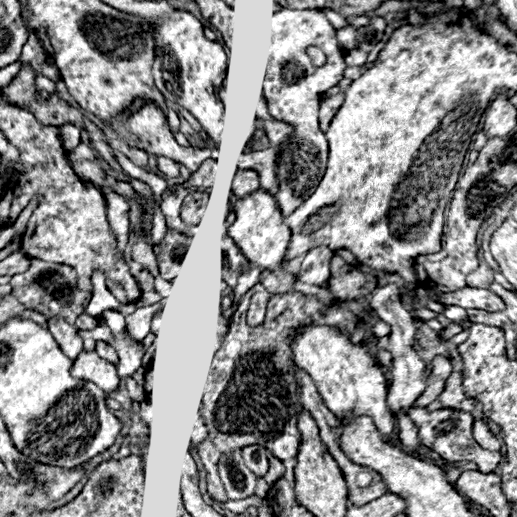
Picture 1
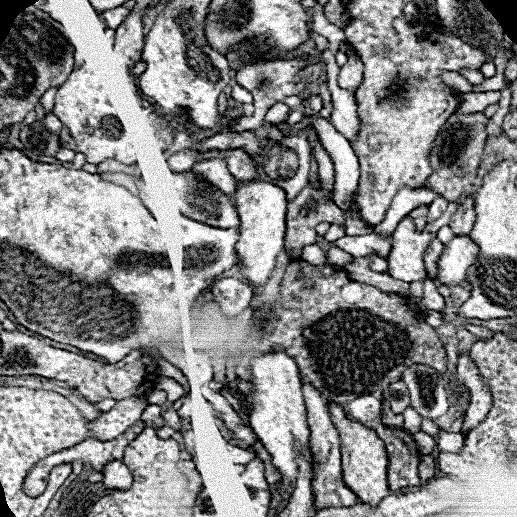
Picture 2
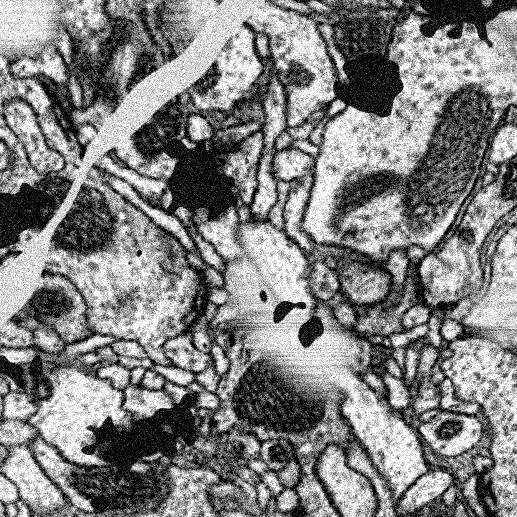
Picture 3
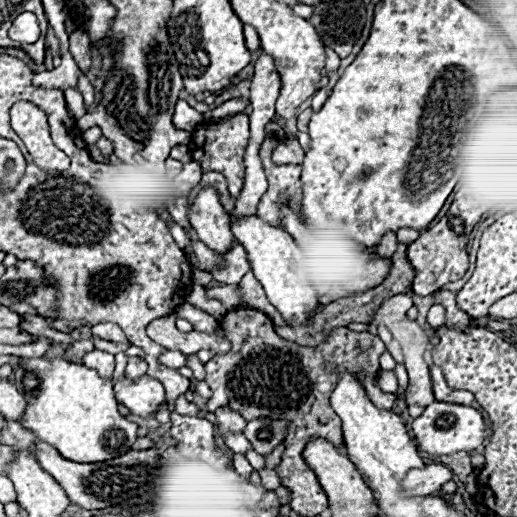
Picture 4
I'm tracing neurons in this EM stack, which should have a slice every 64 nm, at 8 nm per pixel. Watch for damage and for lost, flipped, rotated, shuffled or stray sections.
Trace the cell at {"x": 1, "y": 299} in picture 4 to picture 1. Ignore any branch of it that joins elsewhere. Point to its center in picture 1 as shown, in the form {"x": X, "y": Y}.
{"x": 52, "y": 289}

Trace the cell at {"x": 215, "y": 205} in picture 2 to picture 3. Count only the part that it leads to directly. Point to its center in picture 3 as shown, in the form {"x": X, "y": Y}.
{"x": 294, "y": 209}

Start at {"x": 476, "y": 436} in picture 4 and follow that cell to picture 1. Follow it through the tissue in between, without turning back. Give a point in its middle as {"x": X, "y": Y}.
{"x": 448, "y": 431}

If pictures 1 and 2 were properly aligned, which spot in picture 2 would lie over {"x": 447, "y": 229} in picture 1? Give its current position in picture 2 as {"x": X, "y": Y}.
{"x": 79, "y": 359}

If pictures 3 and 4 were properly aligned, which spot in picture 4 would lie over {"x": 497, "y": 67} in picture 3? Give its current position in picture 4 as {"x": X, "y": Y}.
{"x": 478, "y": 49}

